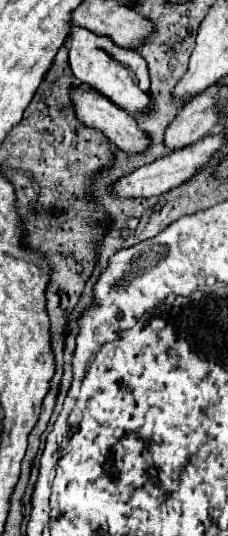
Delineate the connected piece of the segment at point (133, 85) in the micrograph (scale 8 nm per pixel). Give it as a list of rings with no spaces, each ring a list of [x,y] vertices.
[[[71,25],[69,31],[69,67],[73,75],[101,91],[105,97],[109,97],[117,107],[135,113],[135,111],[147,111],[151,97],[149,97],[149,73],[147,73],[147,63],[137,51],[125,49],[115,45],[109,37],[105,35],[95,35],[83,27]]]

